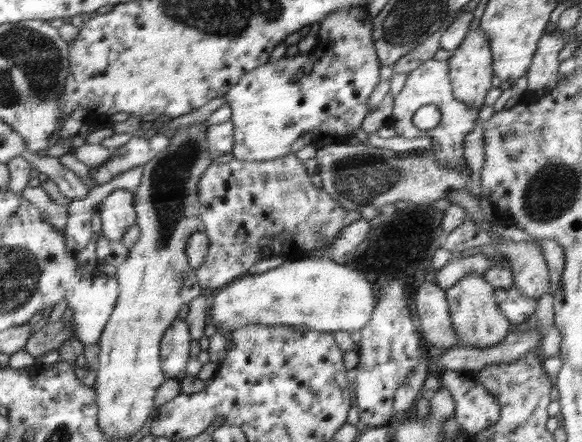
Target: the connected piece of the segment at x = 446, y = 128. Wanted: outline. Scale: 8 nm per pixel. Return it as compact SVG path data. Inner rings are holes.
M429 59L418 65L418 68L407 74L408 79L404 88L394 99L393 111L390 116L390 126L395 133L402 138L432 138L432 145L429 153L440 164L447 168L463 168L465 166L464 158L464 139L466 135L475 127L479 110L471 107L465 102L460 102L454 95L449 78L448 61L440 62L438 60ZM427 104L435 104L441 112L441 119L438 126L430 130L418 130L412 124L412 116L420 106Z

